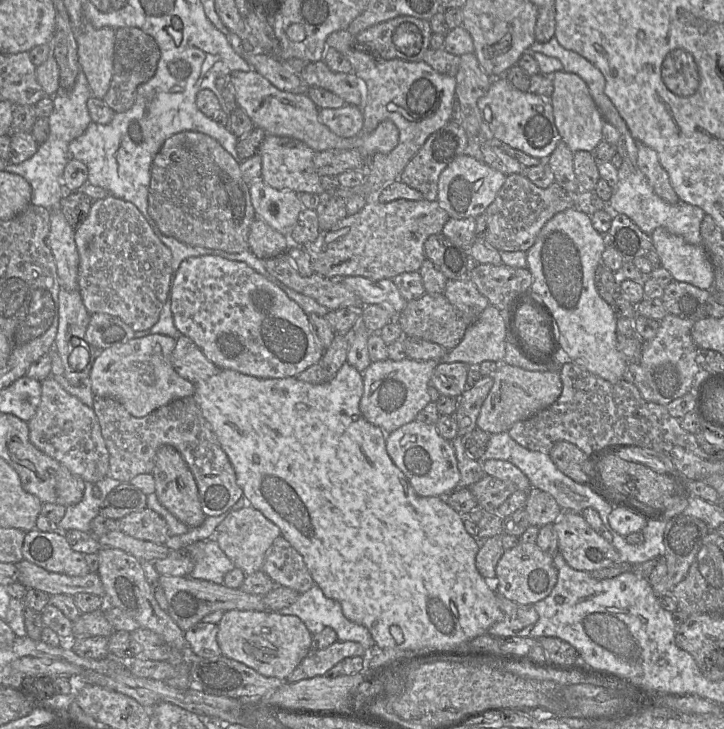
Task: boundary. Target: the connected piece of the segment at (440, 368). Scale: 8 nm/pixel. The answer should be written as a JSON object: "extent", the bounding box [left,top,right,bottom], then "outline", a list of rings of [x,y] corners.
{"extent":[430,362,470,398],"outline":[[[440,362],[434,369],[430,385],[434,386],[440,395],[459,398],[466,390],[466,378],[470,365],[463,362]]]}

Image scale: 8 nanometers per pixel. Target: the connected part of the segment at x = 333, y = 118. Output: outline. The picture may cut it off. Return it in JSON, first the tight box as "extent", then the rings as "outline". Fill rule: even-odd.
{"extent":[319,104,363,137],"outline":[[[345,104],[336,109],[322,108],[319,120],[340,137],[353,137],[363,132],[363,114],[358,106]]]}

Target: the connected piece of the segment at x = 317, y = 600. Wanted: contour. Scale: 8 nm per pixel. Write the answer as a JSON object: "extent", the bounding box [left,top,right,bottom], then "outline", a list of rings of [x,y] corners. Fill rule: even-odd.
{"extent":[277,584,375,650],"outline":[[[316,584],[300,594],[293,604],[277,612],[281,615],[297,616],[312,635],[321,632],[325,627],[330,627],[341,642],[357,642],[366,650],[375,645],[369,630],[348,620],[342,612],[340,603],[327,598]]]}

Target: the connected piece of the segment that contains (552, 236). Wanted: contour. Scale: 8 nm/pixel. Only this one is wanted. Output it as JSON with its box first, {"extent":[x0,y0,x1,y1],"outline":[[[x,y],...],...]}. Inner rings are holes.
{"extent":[527,206,628,383],"outline":[[[576,206],[555,214],[527,251],[527,264],[533,276],[527,295],[550,311],[559,328],[560,346],[572,362],[617,383],[623,379],[628,363],[617,349],[615,308],[599,295],[595,285],[595,271],[603,263],[604,250],[604,235],[592,226],[591,215]]]}

